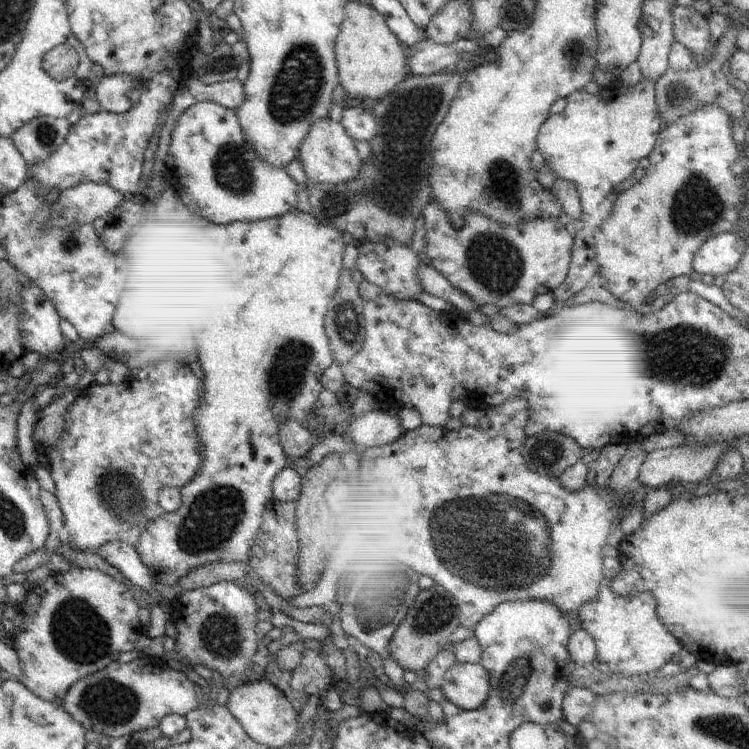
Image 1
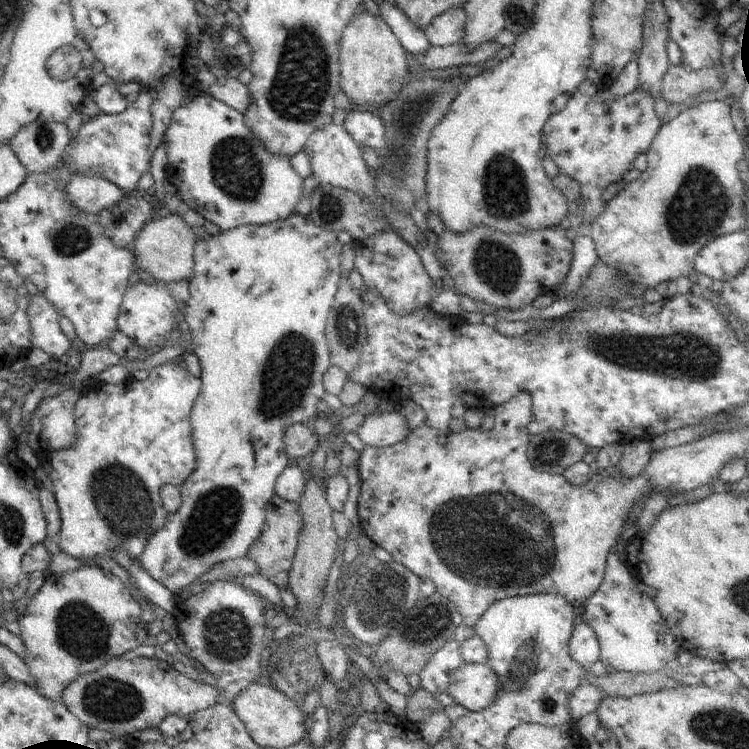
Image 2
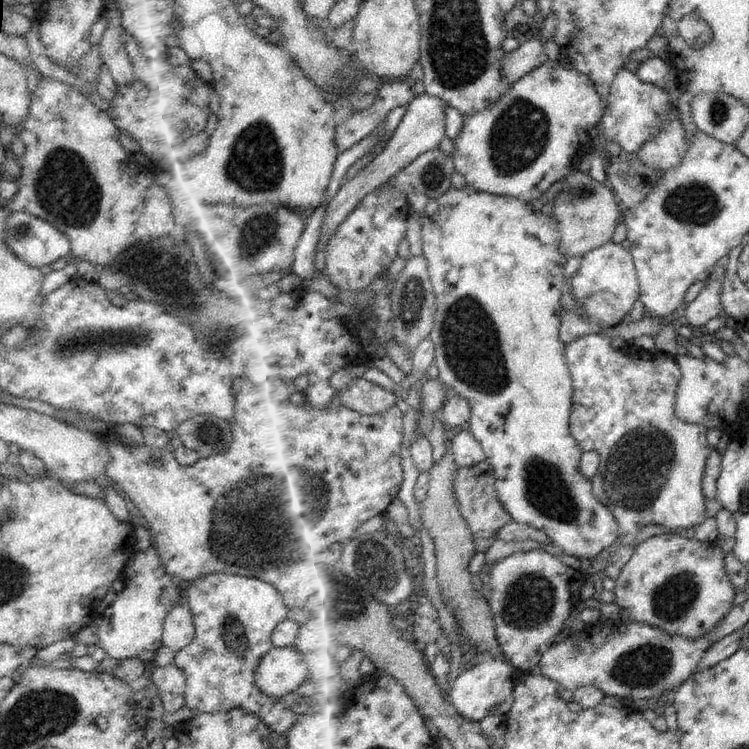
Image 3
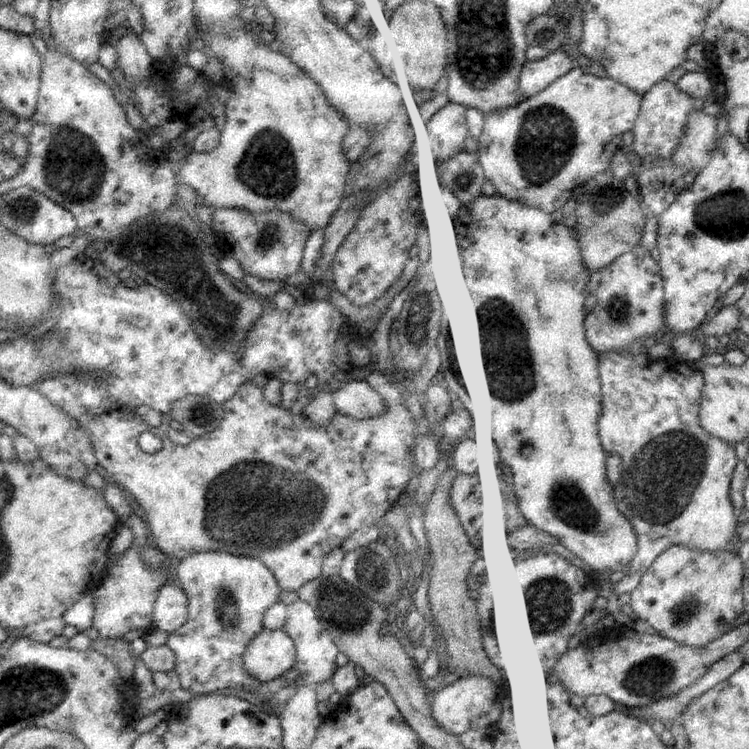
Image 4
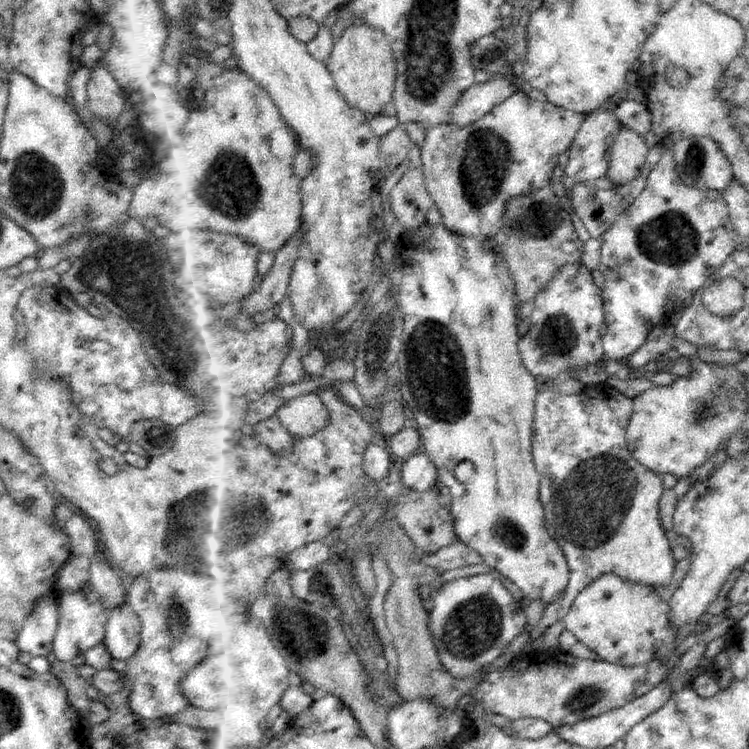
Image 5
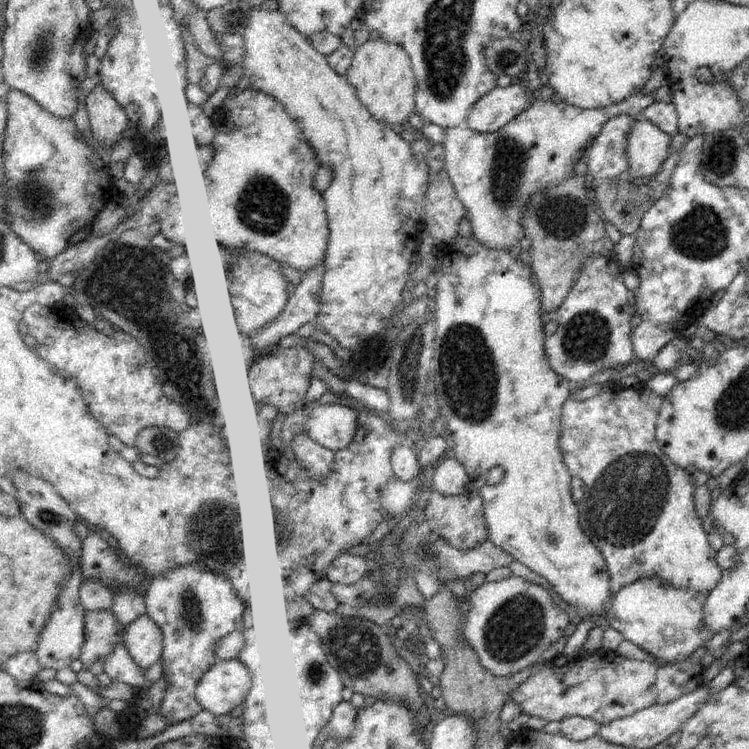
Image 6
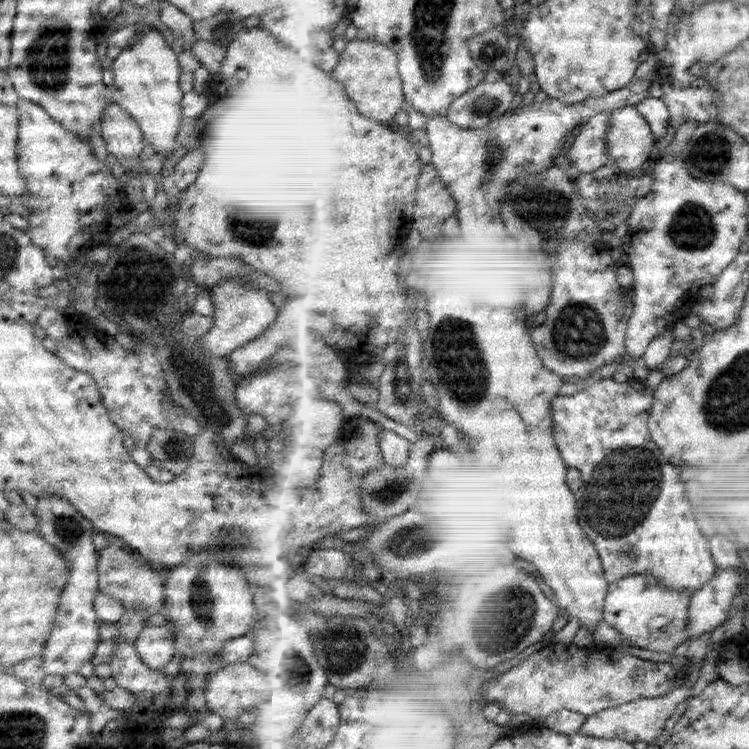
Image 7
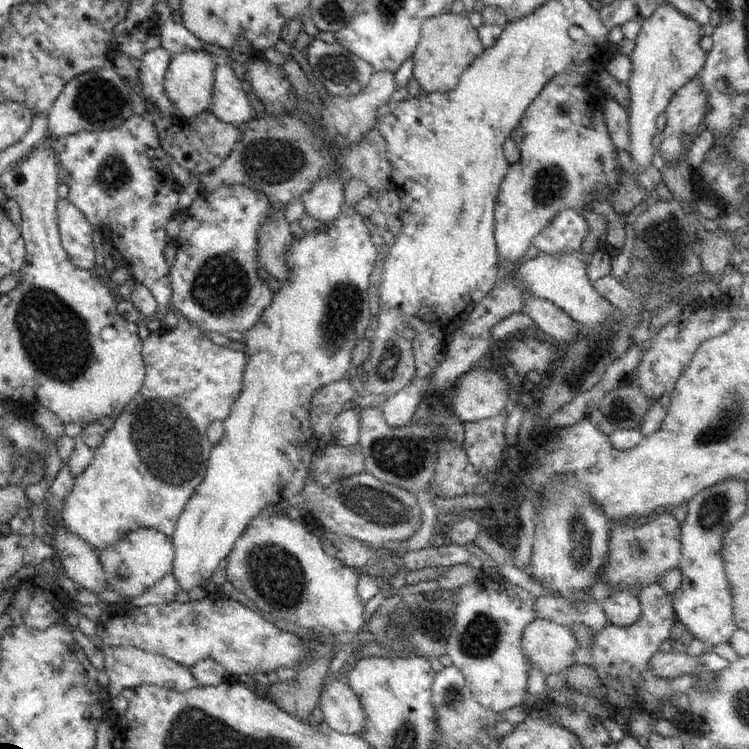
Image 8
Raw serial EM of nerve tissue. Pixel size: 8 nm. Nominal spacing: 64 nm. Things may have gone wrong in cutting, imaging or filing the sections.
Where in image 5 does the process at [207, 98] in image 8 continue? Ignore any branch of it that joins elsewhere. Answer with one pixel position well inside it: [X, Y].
[629, 153]

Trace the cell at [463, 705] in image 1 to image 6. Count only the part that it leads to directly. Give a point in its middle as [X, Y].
[226, 688]

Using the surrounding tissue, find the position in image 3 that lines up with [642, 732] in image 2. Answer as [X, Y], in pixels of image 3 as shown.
[122, 717]

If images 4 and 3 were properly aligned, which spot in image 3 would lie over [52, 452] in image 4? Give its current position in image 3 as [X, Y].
[57, 473]

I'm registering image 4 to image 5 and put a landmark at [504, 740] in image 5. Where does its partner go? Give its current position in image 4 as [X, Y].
[572, 717]

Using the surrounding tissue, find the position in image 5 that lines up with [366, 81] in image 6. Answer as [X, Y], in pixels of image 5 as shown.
[345, 72]

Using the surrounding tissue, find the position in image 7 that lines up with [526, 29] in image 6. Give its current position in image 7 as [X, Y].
[514, 22]

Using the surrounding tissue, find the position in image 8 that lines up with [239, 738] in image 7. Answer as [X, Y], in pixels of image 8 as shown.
[532, 696]

